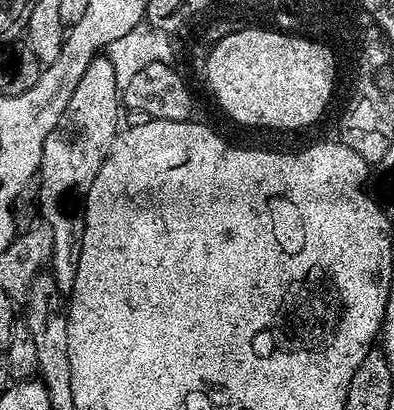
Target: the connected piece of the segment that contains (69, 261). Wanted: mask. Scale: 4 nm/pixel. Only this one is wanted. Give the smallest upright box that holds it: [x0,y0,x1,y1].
[37,55,121,294]

